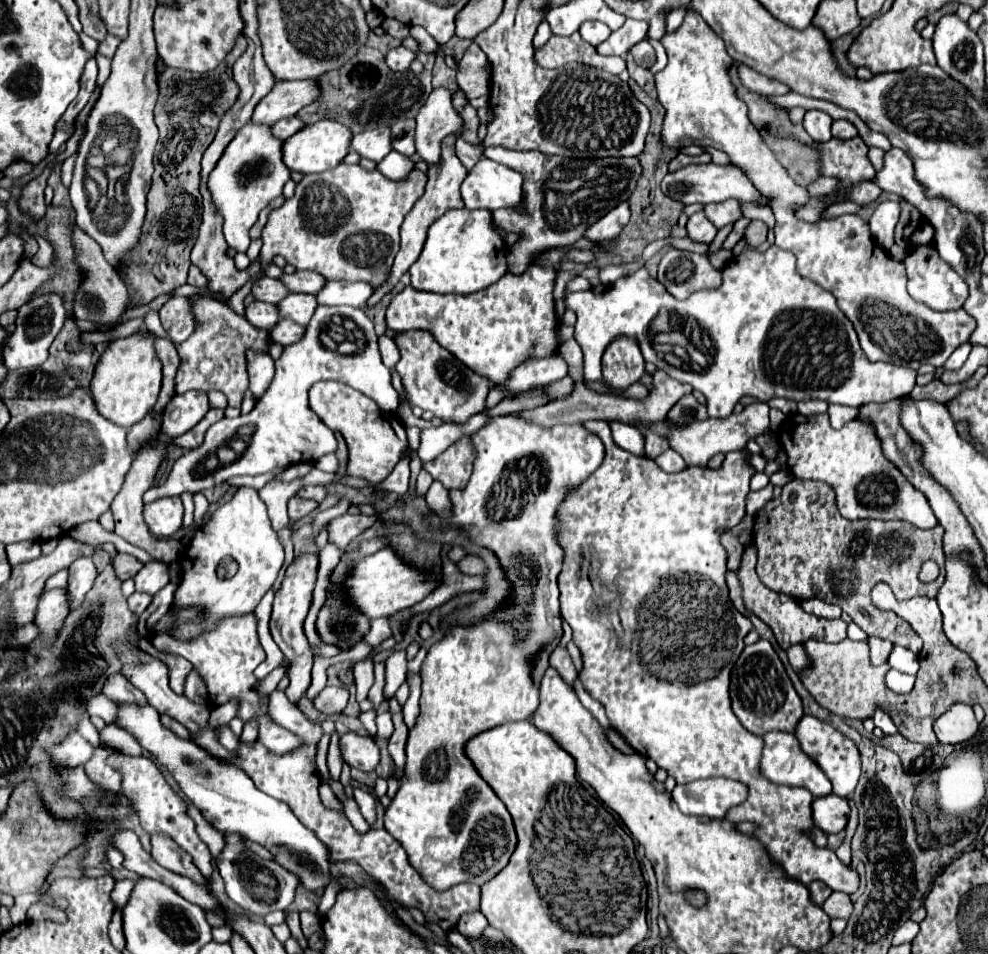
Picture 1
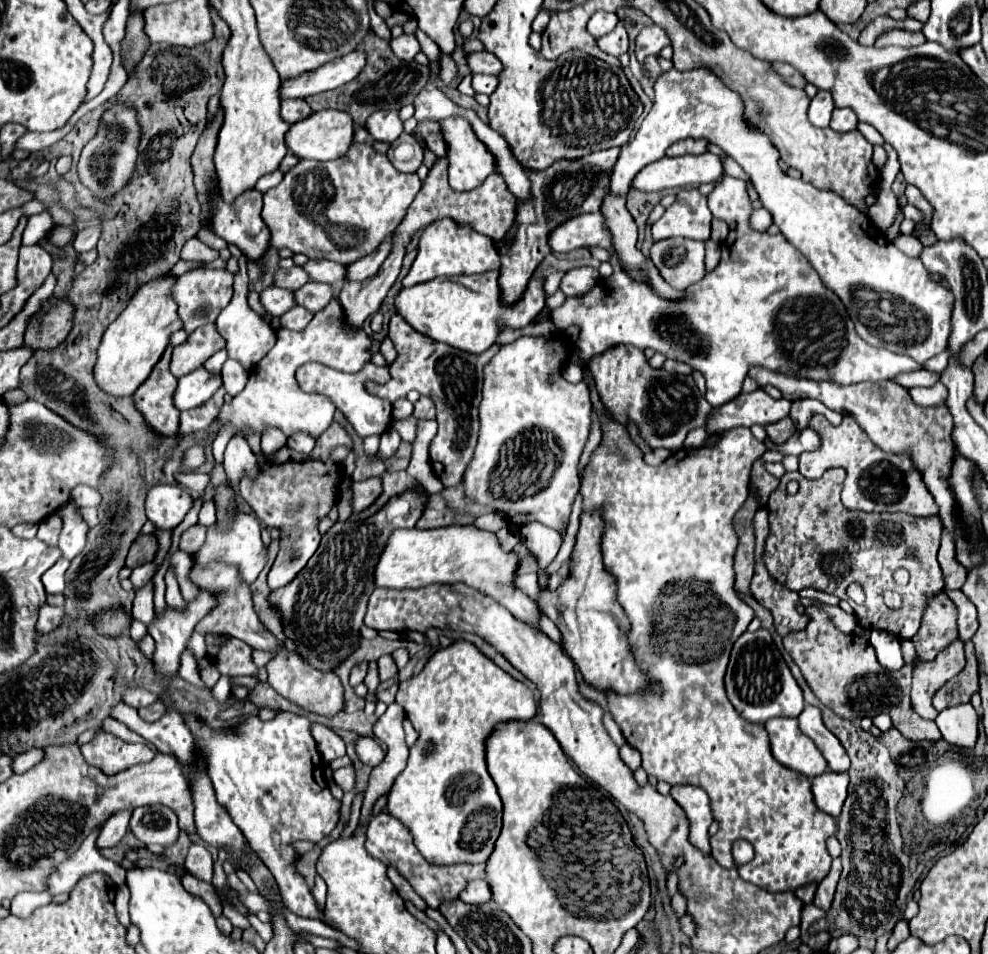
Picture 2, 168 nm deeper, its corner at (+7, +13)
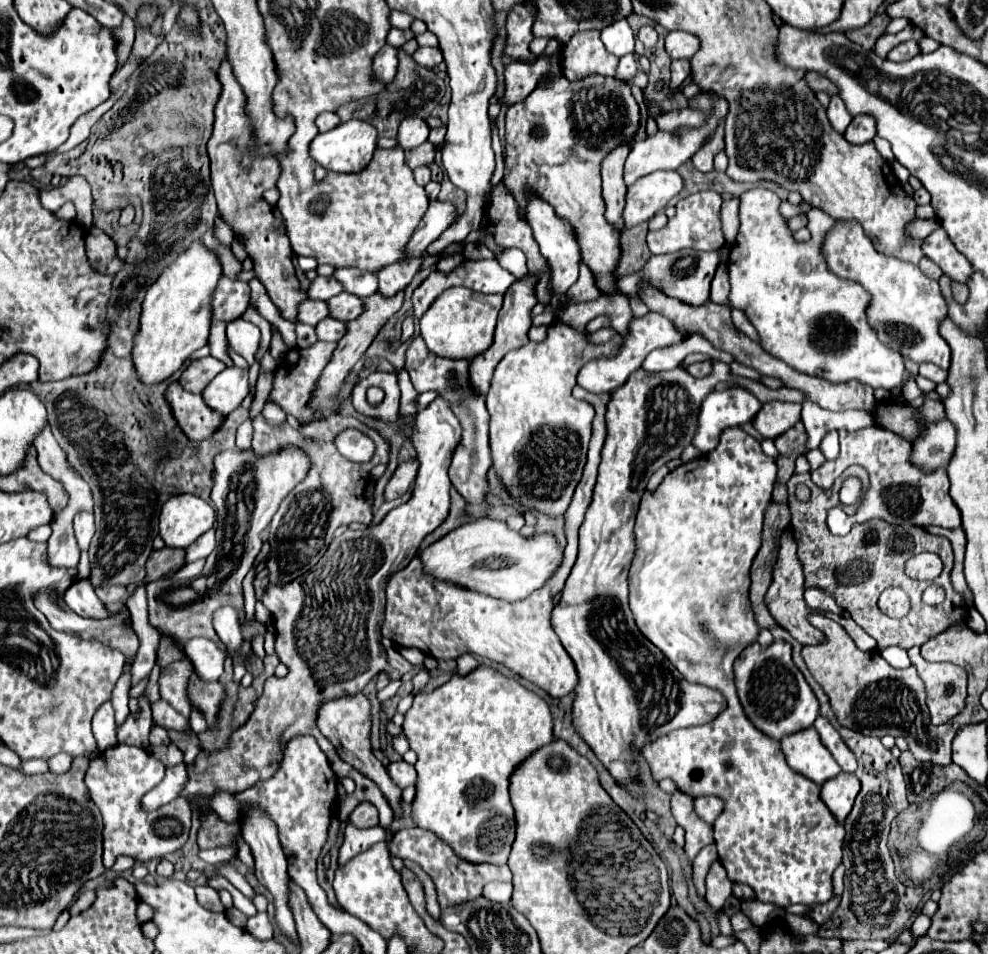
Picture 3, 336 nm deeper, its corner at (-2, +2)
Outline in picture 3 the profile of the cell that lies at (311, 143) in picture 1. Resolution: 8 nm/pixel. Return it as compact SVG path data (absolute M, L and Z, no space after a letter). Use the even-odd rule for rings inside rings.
M352 119L352 121L340 123L332 131L318 133L314 137L312 145L310 145L310 155L326 171L358 173L370 163L370 159L374 155L374 149L376 149L376 141L378 141L378 131L376 131L374 125L370 125L366 121L360 121L360 119Z

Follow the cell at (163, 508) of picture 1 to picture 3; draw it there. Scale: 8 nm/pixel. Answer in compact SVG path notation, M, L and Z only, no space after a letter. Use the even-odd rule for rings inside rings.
M196 495L170 497L160 513L160 537L168 547L186 549L216 523L214 509Z

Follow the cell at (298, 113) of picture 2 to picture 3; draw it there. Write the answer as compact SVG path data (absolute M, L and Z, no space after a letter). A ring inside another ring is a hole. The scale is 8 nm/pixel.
M320 113L316 119L316 127L320 131L330 131L340 123L340 117L336 113Z

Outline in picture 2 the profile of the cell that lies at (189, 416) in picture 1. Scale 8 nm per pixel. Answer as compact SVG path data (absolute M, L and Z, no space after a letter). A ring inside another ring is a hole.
M197 368L195 372L179 378L179 386L173 394L173 402L177 410L197 408L205 404L221 384L223 384L221 376L209 374L205 368Z

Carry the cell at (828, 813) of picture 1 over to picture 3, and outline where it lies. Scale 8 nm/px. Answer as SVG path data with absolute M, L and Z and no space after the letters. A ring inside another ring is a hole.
M840 773L834 779L826 781L820 789L820 797L826 803L826 807L834 813L834 817L844 823L846 815L850 813L854 799L860 791L860 781L856 775Z

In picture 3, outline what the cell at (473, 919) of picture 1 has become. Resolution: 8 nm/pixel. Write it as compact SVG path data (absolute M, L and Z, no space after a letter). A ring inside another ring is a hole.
M488 883L484 887L484 897L496 903L508 903L512 897L512 883Z

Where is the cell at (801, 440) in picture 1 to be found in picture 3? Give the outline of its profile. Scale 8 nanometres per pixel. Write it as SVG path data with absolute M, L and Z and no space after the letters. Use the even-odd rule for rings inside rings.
M872 425L854 433L840 431L840 455L834 461L826 461L822 467L812 471L812 481L822 489L828 489L848 465L862 465L870 473L870 489L866 491L856 513L856 523L884 519L894 525L938 525L946 529L960 527L960 511L948 493L950 481L946 469L938 469L936 473L922 473L920 469L910 465L908 457L910 443L904 437L898 437L896 433L890 433L882 427Z

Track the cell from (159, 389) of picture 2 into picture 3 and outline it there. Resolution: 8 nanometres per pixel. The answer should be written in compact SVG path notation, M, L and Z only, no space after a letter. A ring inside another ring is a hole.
M172 383L166 391L166 399L174 411L178 425L192 441L208 439L222 425L224 415L214 413L214 409L210 409L200 395L188 393L178 385L180 383Z

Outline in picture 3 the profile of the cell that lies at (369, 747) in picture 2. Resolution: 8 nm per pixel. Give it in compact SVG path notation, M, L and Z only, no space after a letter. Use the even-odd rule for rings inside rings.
M400 761L400 763L390 763L388 765L388 771L390 771L390 777L392 781L400 787L400 789L406 789L406 787L416 787L416 769L412 765L408 765L406 761Z

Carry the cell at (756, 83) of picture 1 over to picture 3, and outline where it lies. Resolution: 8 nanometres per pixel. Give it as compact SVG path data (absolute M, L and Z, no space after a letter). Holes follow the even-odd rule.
M810 71L810 73L806 75L806 81L808 81L810 89L816 91L816 93L820 93L820 91L824 91L824 93L828 93L828 95L836 95L836 93L838 93L838 87L836 87L828 77L822 77L820 73Z

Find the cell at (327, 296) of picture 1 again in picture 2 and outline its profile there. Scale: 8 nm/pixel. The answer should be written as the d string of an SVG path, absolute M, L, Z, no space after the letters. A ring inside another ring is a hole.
M391 236L385 238L385 242L373 254L367 254L365 258L353 262L349 266L349 278L345 278L345 282L361 282L361 280L373 276L389 252L391 252Z

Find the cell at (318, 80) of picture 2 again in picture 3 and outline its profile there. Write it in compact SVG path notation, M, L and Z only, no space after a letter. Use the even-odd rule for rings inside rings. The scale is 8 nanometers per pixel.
M384 45L378 55L374 57L374 65L372 65L372 71L374 71L374 77L380 79L382 83L390 83L396 75L396 67L398 67L398 47L392 47L392 45Z

